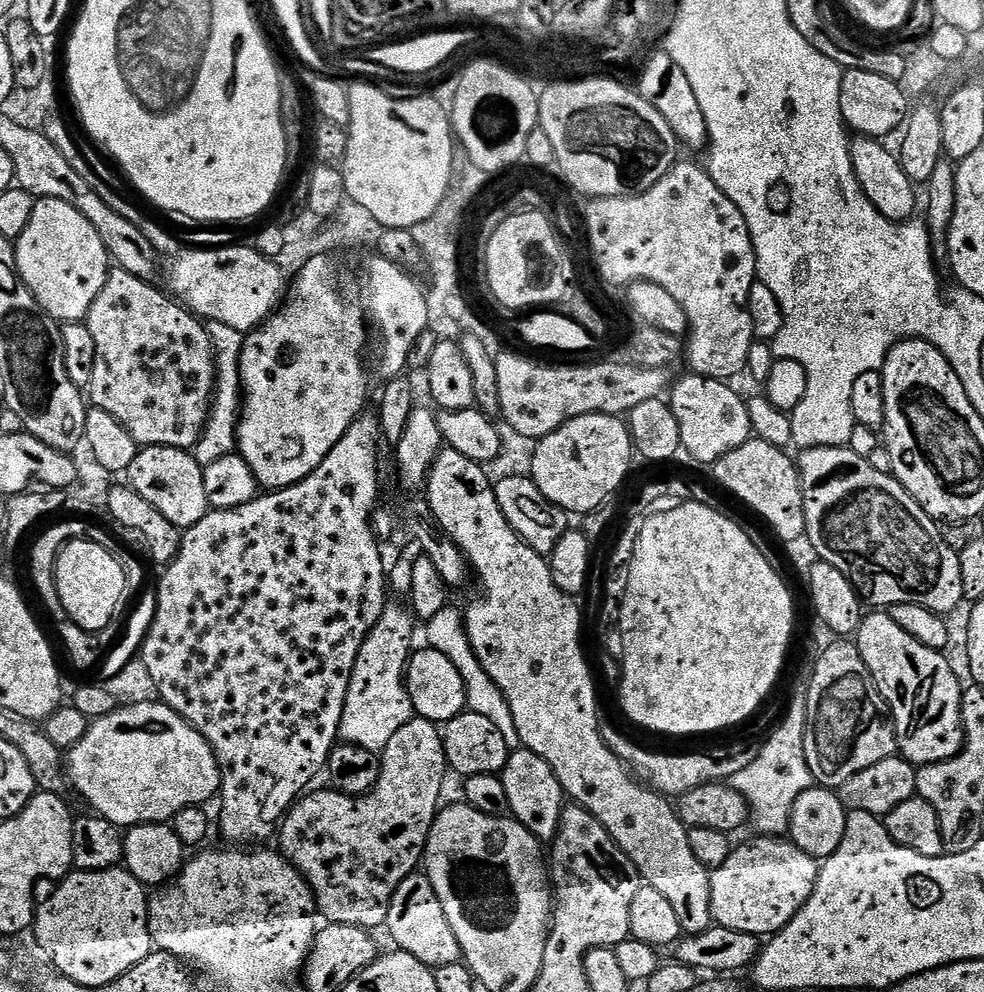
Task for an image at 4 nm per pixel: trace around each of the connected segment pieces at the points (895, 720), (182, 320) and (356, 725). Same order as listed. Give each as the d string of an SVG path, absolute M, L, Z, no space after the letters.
M876 610L865 615L856 635L859 654L867 668L874 670L874 676L882 688L882 693L892 702L890 718L898 745L899 755L914 765L942 763L959 754L964 744L963 718L961 716L961 700L964 691L963 683L950 664L946 655L939 649L923 646L911 638L906 630L890 616L887 611Z
M117 269L114 274L115 282L104 284L103 290L98 298L95 299L94 306L88 311L86 317L86 327L94 342L95 354L93 356L92 376L89 386L86 389L86 396L89 403L98 409L106 410L108 414L115 418L128 433L132 435L136 444L141 447L163 447L163 448L182 448L185 450L193 449L201 438L207 420L210 415L212 405L210 398L216 388L216 356L212 350L212 342L209 334L198 324L195 315L189 309L176 303L169 295L165 296L149 281L140 280L138 277L129 274L128 271Z
M378 658L378 678L374 684L360 684L358 680L351 682L351 702L345 702L340 735L343 743L358 745L368 752L381 753L389 744L390 738L413 719L415 708L409 696L406 678L400 670L400 662L396 658L388 658L388 666L384 670L382 658Z

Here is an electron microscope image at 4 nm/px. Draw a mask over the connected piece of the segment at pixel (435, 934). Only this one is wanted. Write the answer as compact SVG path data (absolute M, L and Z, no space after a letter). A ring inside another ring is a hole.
M412 873L397 886L392 896L392 905L388 908L387 928L395 943L393 945L399 951L413 954L420 962L434 970L442 965L457 963L461 959L457 936L445 916L445 911L442 910L433 884L425 873Z

